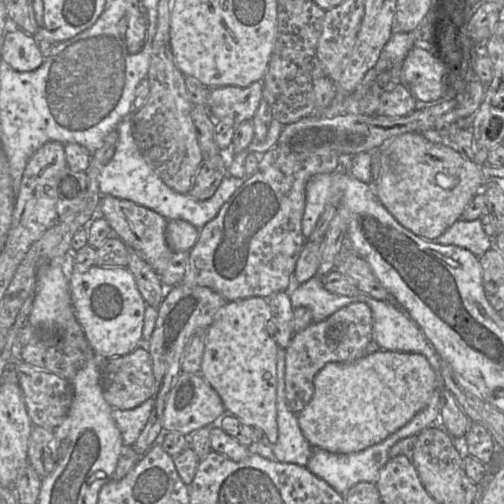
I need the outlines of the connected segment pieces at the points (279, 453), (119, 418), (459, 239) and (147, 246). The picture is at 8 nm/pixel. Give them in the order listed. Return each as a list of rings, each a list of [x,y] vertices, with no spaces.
[[[278,347],[276,355],[276,413],[278,438],[273,445],[273,453],[281,463],[295,463],[306,466],[312,454],[312,446],[305,439],[297,420],[297,415],[289,410],[285,395],[286,349]]]
[[[149,398],[133,409],[112,409],[112,417],[121,433],[124,448],[132,448],[149,419],[153,405],[154,400]]]
[[[459,219],[432,242],[455,245],[469,250],[477,257],[492,248],[492,238],[483,230],[480,219],[473,221]]]
[[[111,195],[101,196],[98,210],[107,220],[113,234],[119,237],[129,248],[137,251],[155,271],[162,271],[167,267],[169,254],[172,251],[166,240],[168,220],[151,209]]]

